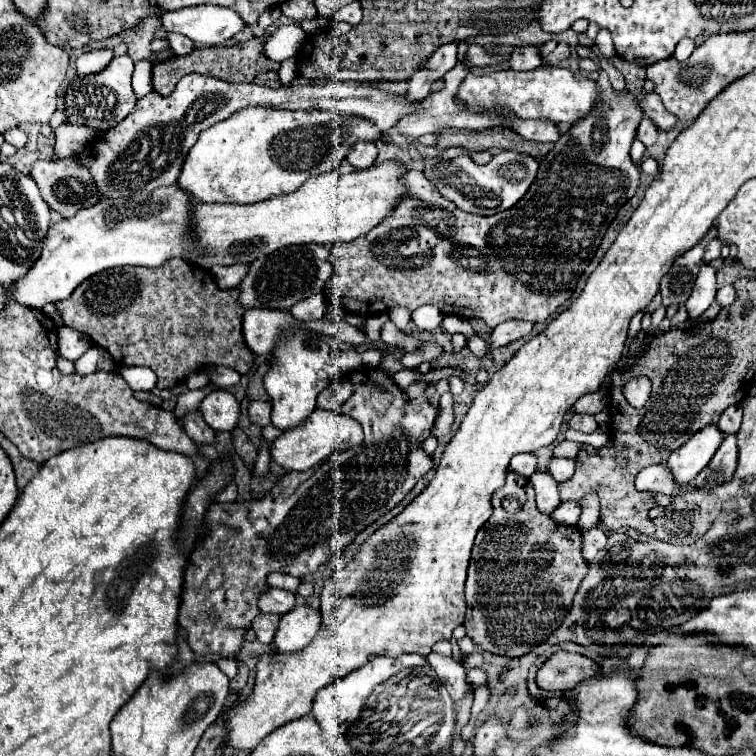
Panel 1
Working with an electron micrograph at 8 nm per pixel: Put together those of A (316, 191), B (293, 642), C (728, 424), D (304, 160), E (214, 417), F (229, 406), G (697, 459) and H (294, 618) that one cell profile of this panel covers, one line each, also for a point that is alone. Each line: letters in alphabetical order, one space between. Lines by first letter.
A
B H
C
D
E F
G

